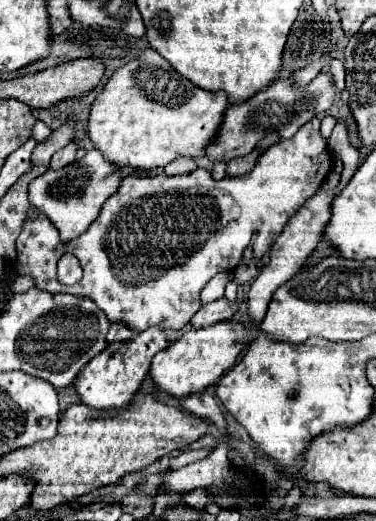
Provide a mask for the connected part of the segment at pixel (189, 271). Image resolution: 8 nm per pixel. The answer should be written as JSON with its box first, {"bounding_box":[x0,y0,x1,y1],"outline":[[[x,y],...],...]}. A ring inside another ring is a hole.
{"bounding_box":[16,118,332,332],"outline":[[[312,118],[290,140],[282,140],[268,148],[250,174],[238,178],[226,176],[216,182],[204,168],[196,168],[194,172],[180,176],[128,176],[102,204],[98,218],[88,226],[88,230],[70,242],[60,240],[60,232],[56,232],[54,224],[46,216],[30,210],[16,242],[16,268],[20,274],[30,272],[36,280],[36,286],[42,290],[90,296],[112,322],[124,322],[132,330],[144,332],[152,326],[158,326],[162,330],[180,330],[202,306],[200,290],[204,288],[204,284],[218,272],[232,272],[252,236],[256,236],[252,246],[256,258],[262,258],[266,252],[270,252],[270,242],[280,236],[280,232],[300,210],[300,206],[304,206],[304,202],[318,192],[326,176],[330,174],[330,168],[332,154],[328,150],[328,140],[320,134],[320,120]],[[66,252],[74,254],[84,270],[82,280],[74,286],[62,286],[56,280],[56,262]]]}

